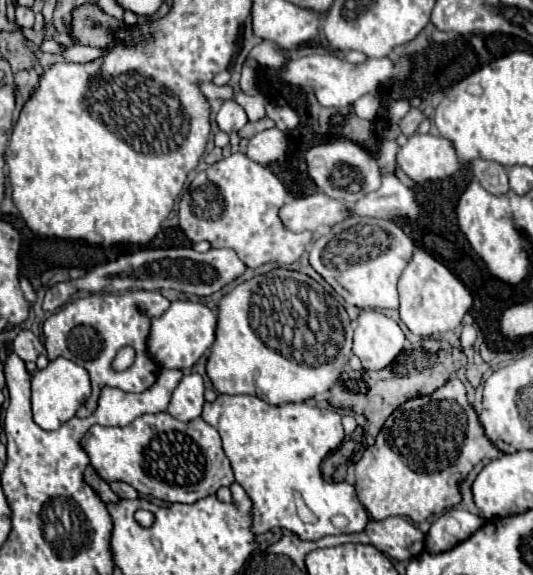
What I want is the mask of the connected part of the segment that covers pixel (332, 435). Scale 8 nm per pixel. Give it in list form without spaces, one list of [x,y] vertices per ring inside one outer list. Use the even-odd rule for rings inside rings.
[[[218,394],[214,402],[204,404],[202,418],[220,432],[224,452],[232,464],[236,482],[246,490],[246,494],[252,500],[252,532],[256,536],[268,532],[270,528],[284,528],[294,532],[300,540],[318,540],[324,536],[366,530],[370,516],[358,502],[354,486],[346,481],[336,483],[325,480],[320,474],[322,460],[334,450],[338,450],[344,440],[342,416],[336,410],[322,410],[308,404],[270,406],[258,396]],[[298,510],[310,510],[310,522],[302,522]]]

